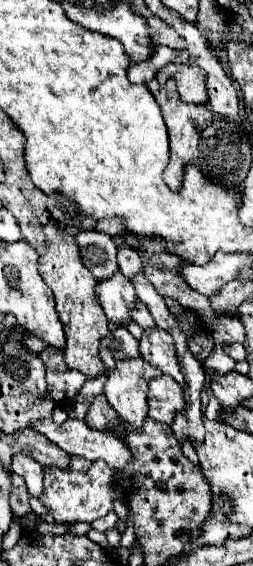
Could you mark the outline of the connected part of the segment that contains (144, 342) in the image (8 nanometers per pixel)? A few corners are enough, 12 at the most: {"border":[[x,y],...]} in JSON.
{"border":[[160,327],[140,339],[142,357],[184,385],[174,339]]}

